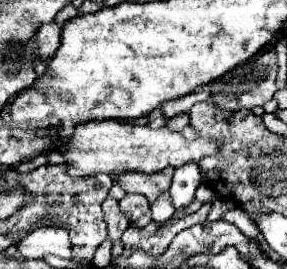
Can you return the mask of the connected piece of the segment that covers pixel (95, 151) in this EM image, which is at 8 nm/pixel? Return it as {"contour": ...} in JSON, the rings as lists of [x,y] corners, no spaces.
{"contour":[[[104,119],[104,121],[88,121],[74,127],[74,133],[70,137],[58,135],[58,129],[38,129],[38,137],[44,137],[50,141],[50,149],[58,151],[66,159],[68,175],[72,177],[88,177],[98,173],[124,173],[124,171],[142,171],[142,173],[158,173],[166,167],[180,167],[188,161],[200,161],[206,155],[216,155],[220,141],[206,141],[206,139],[194,139],[186,141],[180,133],[168,131],[168,127],[150,129],[138,127],[138,125],[126,125],[118,119]]]}

